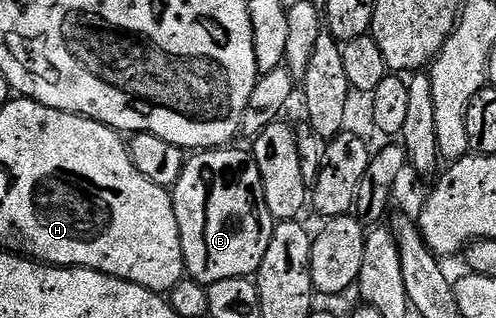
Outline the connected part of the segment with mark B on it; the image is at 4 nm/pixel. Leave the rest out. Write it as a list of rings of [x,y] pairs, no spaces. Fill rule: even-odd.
[[[223,147],[220,149],[207,149],[198,151],[187,160],[180,179],[172,186],[174,210],[176,211],[176,223],[180,227],[180,243],[182,244],[182,258],[186,264],[185,272],[189,280],[198,281],[201,285],[220,283],[220,279],[236,279],[237,277],[253,278],[257,274],[260,263],[264,259],[264,251],[268,251],[268,243],[272,239],[272,231],[275,227],[274,216],[268,211],[268,203],[264,203],[264,187],[260,179],[260,167],[256,167],[253,152],[235,147]]]

